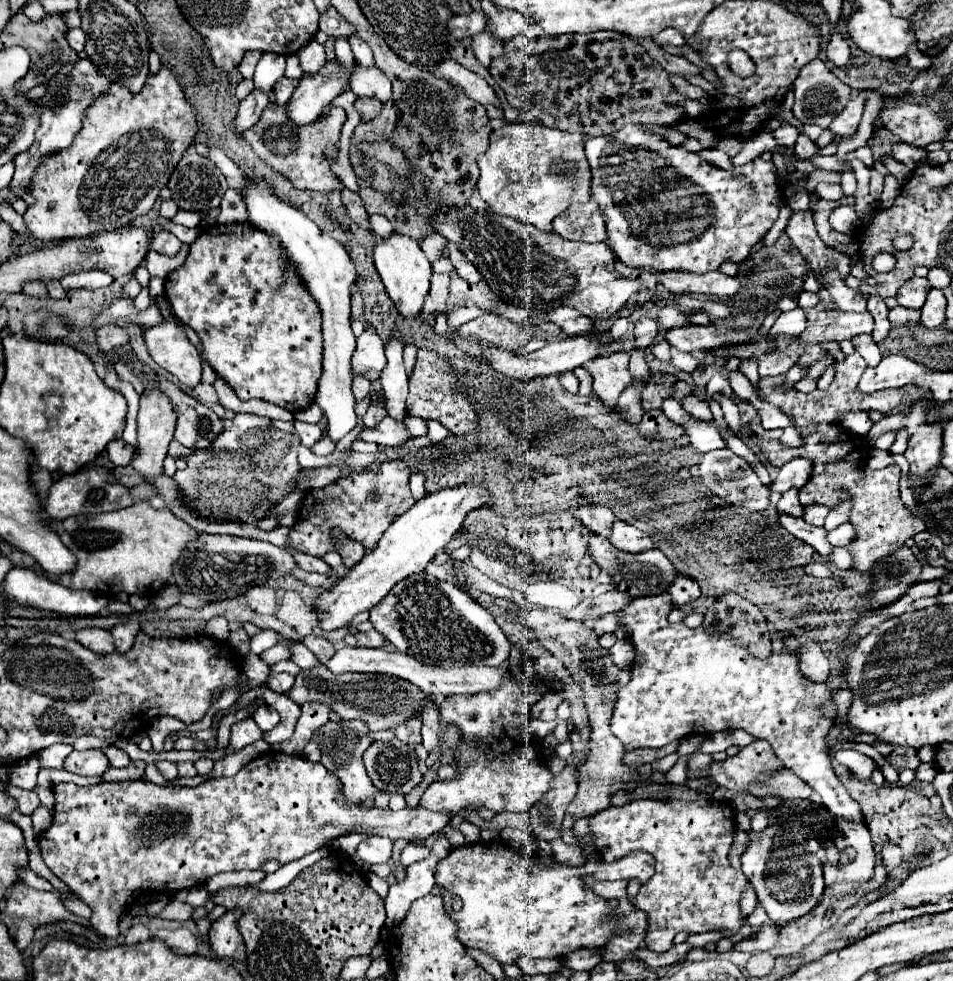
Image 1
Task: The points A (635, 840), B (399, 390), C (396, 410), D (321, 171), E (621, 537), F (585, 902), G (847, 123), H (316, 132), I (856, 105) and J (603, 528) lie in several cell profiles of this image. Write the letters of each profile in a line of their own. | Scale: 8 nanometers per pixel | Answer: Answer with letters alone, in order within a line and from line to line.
A
B C
D H
E
F
G I
J

